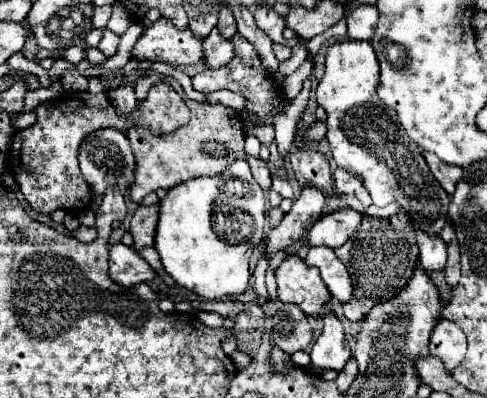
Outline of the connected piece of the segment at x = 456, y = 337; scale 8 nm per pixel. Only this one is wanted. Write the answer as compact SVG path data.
M440 318L430 334L430 356L436 356L444 362L446 370L452 372L466 354L466 336L450 320Z

